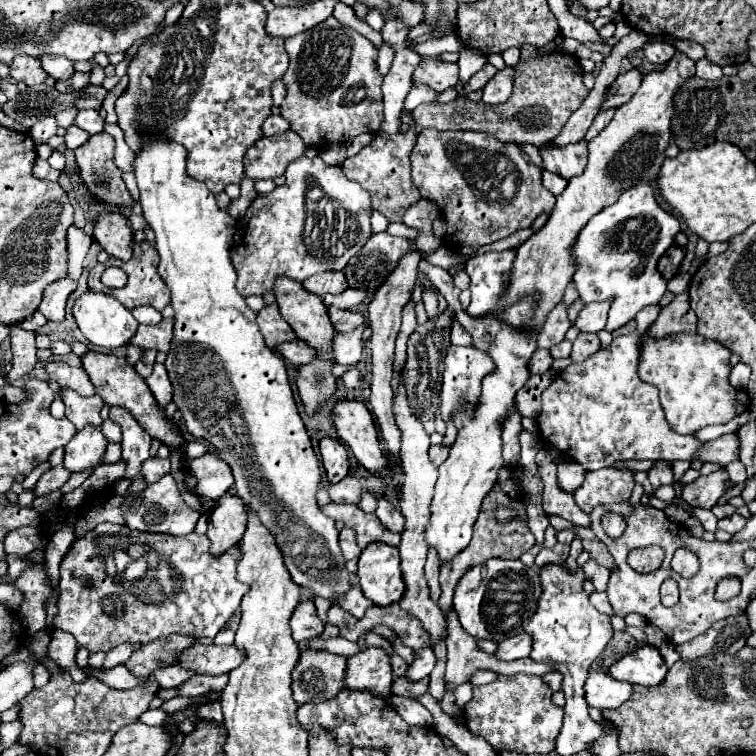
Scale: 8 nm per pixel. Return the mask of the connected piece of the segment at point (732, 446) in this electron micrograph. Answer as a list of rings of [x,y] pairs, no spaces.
[[[724,434],[716,440],[710,440],[704,444],[704,450],[700,452],[702,462],[714,462],[722,468],[726,468],[730,462],[738,460],[738,456],[740,456],[738,434]]]

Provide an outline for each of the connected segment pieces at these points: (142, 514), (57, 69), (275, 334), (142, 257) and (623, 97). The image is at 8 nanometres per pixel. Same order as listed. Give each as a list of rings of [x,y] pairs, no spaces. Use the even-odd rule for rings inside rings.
[[[170,474],[162,476],[158,482],[146,486],[140,494],[130,494],[124,498],[122,506],[122,516],[128,528],[132,530],[144,530],[144,532],[166,532],[166,534],[174,534],[174,536],[184,536],[190,534],[196,526],[196,520],[200,518],[200,514],[192,508],[188,508],[176,488],[176,482]]]
[[[44,54],[40,58],[40,64],[44,68],[44,72],[54,78],[54,80],[64,80],[64,78],[70,78],[74,74],[74,68],[72,68],[72,62],[64,56],[56,56],[56,54]]]
[[[276,302],[270,304],[270,306],[264,306],[264,308],[258,312],[258,326],[260,326],[260,332],[262,332],[262,336],[264,336],[266,346],[272,348],[272,350],[276,350],[276,346],[282,344],[282,342],[292,342],[292,340],[296,340],[294,330],[292,330],[292,328],[288,326],[288,322],[284,322],[284,318],[280,316]]]
[[[142,240],[142,242],[134,242],[134,254],[128,262],[122,262],[118,258],[108,258],[106,262],[98,262],[92,270],[90,270],[90,276],[88,276],[88,288],[90,290],[96,290],[96,292],[104,292],[104,294],[110,294],[114,296],[116,300],[120,300],[128,310],[136,308],[136,306],[142,306],[142,304],[148,304],[148,306],[154,306],[156,310],[164,310],[168,304],[170,304],[170,294],[168,294],[168,286],[164,286],[162,278],[156,274],[156,266],[158,266],[158,254],[154,250],[154,246],[148,242],[148,240]],[[108,266],[120,266],[122,270],[126,270],[128,274],[128,284],[124,288],[108,288],[100,282],[100,276],[104,272],[104,268]]]
[[[638,70],[618,74],[618,78],[608,86],[608,94],[600,106],[600,112],[626,104],[636,94],[636,90],[640,86],[640,78],[642,78],[642,74]]]

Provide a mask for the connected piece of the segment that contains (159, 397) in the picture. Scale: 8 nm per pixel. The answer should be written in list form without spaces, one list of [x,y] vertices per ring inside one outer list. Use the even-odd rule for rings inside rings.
[[[154,364],[154,372],[146,378],[146,384],[160,408],[166,408],[172,402],[172,386],[170,386],[164,364]]]

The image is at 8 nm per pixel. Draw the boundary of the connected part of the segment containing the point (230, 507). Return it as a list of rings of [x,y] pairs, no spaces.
[[[226,492],[210,512],[206,536],[212,542],[212,554],[222,554],[224,550],[236,546],[246,530],[248,510],[244,502]]]

